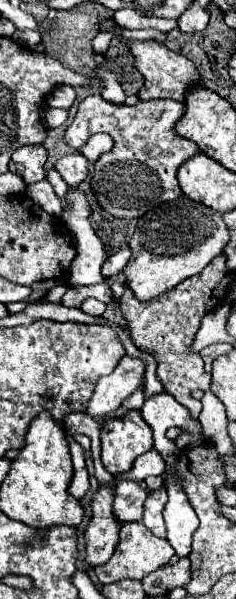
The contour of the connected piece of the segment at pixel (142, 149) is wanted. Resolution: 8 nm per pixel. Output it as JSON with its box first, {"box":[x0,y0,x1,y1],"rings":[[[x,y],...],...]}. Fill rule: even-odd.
{"box":[66,95,200,219],"rings":[[[90,95],[80,103],[72,125],[66,129],[66,143],[72,149],[80,149],[94,133],[108,133],[114,139],[114,149],[96,161],[92,177],[92,189],[106,213],[128,219],[142,217],[148,209],[182,195],[176,173],[182,163],[200,153],[196,143],[174,131],[174,125],[182,115],[184,105],[172,99],[142,101],[128,107],[108,103],[100,95]]]}

